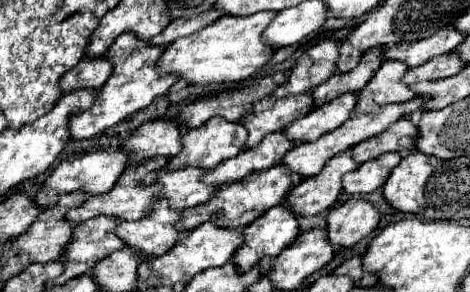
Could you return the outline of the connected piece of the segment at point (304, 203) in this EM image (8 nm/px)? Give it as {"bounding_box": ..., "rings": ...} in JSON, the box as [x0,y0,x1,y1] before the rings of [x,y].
{"bounding_box":[288,150,360,216],"rings":[[[352,150],[330,158],[320,174],[302,180],[288,194],[288,206],[302,216],[320,214],[332,208],[342,194],[342,176],[356,170],[360,164],[354,160]]]}

